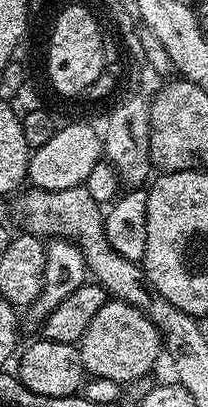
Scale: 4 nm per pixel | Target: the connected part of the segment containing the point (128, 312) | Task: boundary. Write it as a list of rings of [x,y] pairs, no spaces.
[[[108,300],[97,316],[93,316],[93,324],[85,328],[85,336],[77,343],[81,364],[88,375],[104,378],[107,382],[123,382],[130,384],[139,378],[147,378],[154,368],[155,361],[163,350],[163,337],[159,330],[137,308],[118,300]]]

